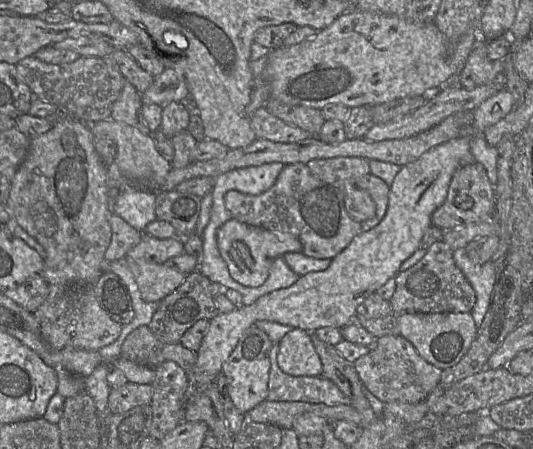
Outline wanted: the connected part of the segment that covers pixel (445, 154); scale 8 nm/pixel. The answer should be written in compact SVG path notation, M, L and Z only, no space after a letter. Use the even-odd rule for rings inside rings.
M507 89L499 91L482 102L474 111L474 124L461 129L459 137L438 145L421 155L417 160L401 167L393 183L389 187L388 208L382 221L372 229L354 237L350 244L337 256L331 259L330 265L323 271L310 272L302 275L293 285L272 291L259 297L251 305L244 305L229 313L220 313L209 320L209 327L201 346L197 351L197 360L192 370L187 374L189 381L189 397L204 391L222 371L223 363L228 359L242 334L257 321L272 321L292 326L312 333L322 327L342 329L353 322L357 315L357 307L366 297L383 286L390 278L399 272L402 263L420 248L422 238L432 225L432 214L446 200L448 188L454 173L461 167L474 162L471 154L471 138L483 134L486 128L496 124L513 110L516 98Z

